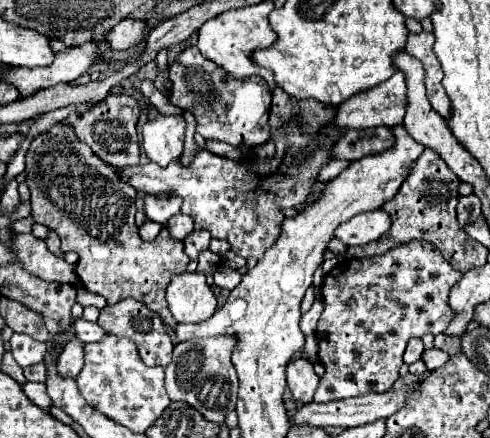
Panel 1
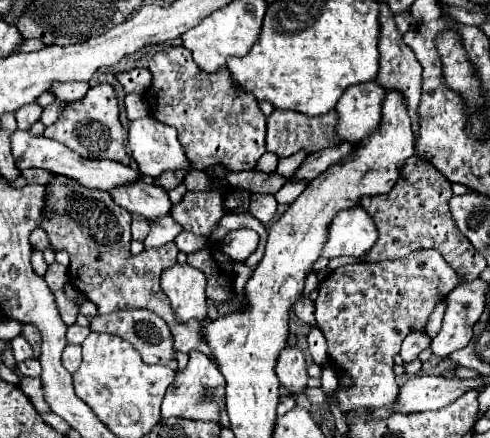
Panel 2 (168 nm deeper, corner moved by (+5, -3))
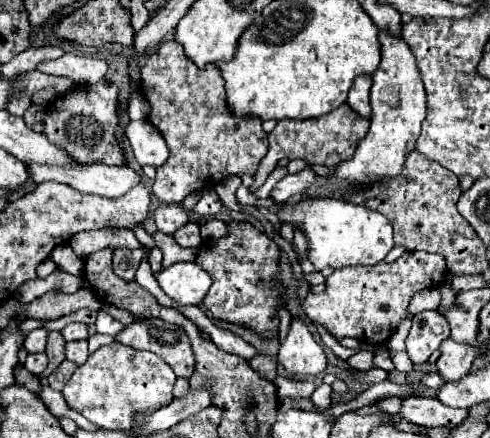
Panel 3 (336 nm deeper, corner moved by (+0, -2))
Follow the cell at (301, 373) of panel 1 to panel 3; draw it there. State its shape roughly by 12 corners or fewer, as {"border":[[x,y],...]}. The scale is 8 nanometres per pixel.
{"border":[[297,318],[279,348],[279,366],[295,376],[327,366],[321,346]]}

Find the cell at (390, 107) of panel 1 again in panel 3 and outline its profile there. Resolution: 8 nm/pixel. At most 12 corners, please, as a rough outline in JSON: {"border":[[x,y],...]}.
{"border":[[371,76],[355,78],[347,104],[371,118]]}

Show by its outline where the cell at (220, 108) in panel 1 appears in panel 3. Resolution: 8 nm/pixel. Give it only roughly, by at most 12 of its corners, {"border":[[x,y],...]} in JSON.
{"border":[[169,40],[141,88],[171,158],[153,194],[181,204],[267,154],[261,118],[231,114],[215,64]]}

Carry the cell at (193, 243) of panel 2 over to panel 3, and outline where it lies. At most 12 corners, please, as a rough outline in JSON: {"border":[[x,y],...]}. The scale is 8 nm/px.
{"border":[[187,222],[173,234],[183,248],[199,248],[197,222]]}

